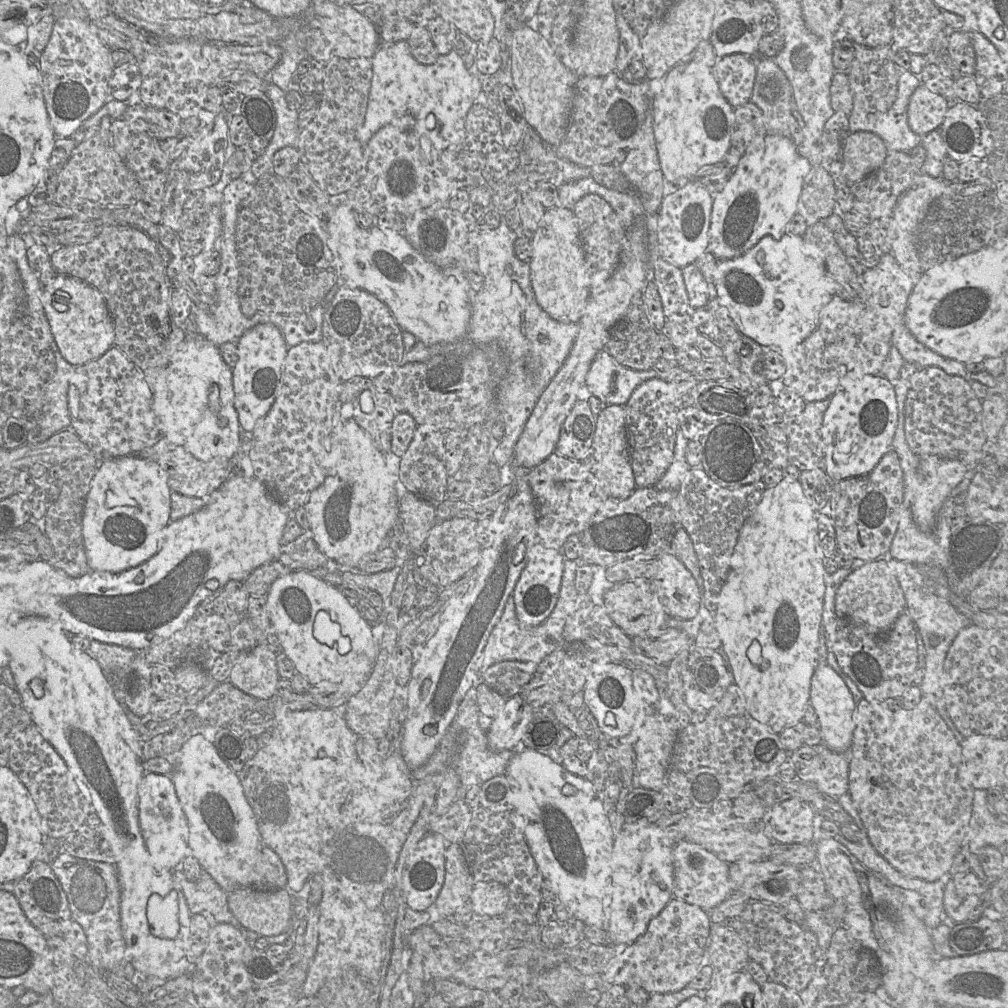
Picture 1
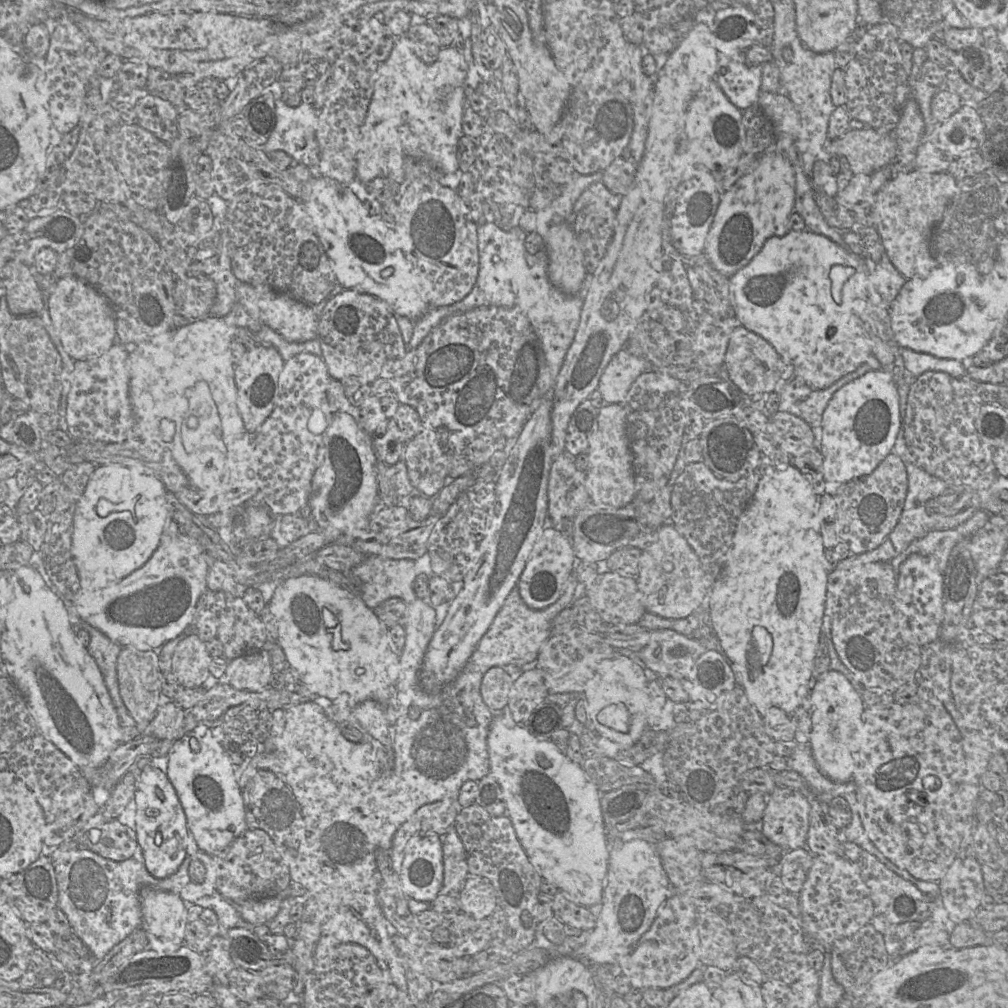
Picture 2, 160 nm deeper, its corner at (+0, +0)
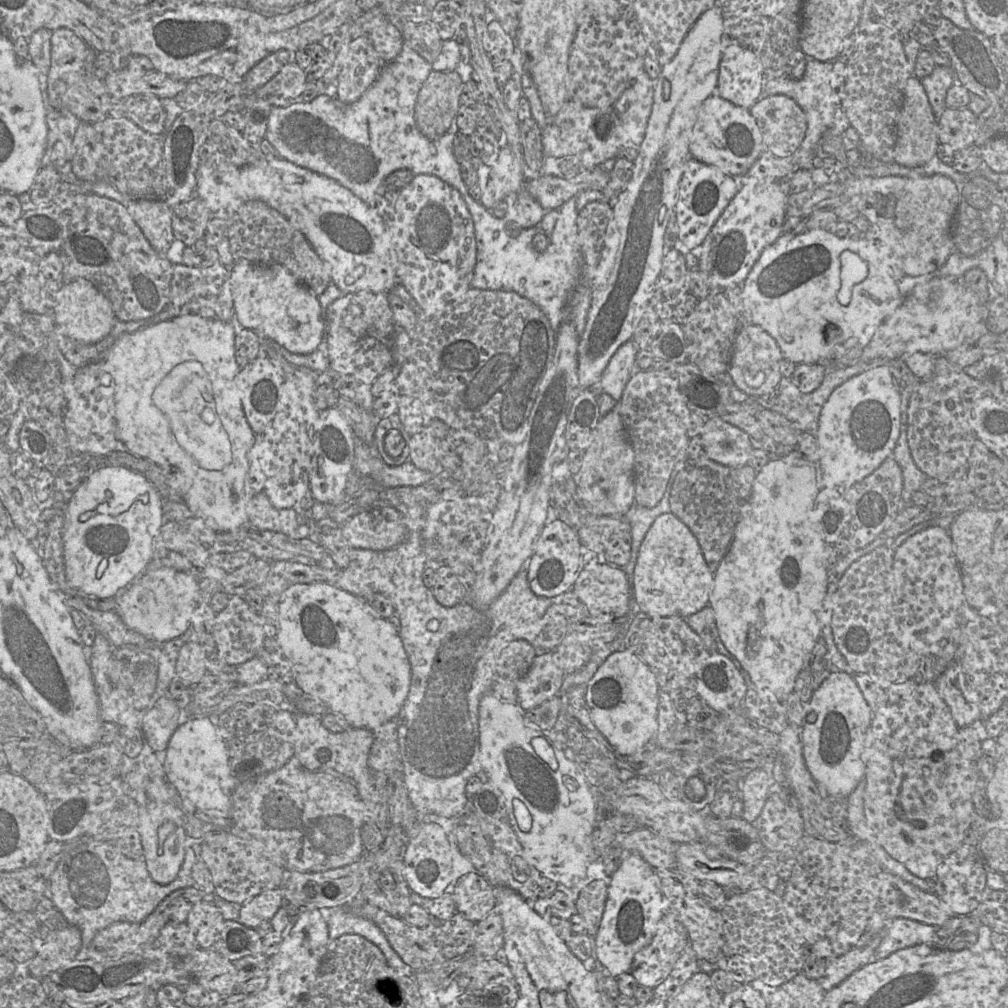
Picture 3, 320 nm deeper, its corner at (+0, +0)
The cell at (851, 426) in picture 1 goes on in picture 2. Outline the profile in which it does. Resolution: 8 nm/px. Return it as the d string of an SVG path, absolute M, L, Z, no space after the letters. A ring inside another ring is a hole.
M872 370L841 387L822 416L820 453L825 481L847 483L871 474L893 452L899 429L899 393L891 373Z

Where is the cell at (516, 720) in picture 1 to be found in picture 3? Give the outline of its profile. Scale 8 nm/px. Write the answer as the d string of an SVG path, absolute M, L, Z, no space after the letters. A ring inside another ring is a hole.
M553 652L537 655L528 672L518 681L518 704L523 710L533 709L559 694L564 671L553 660Z

